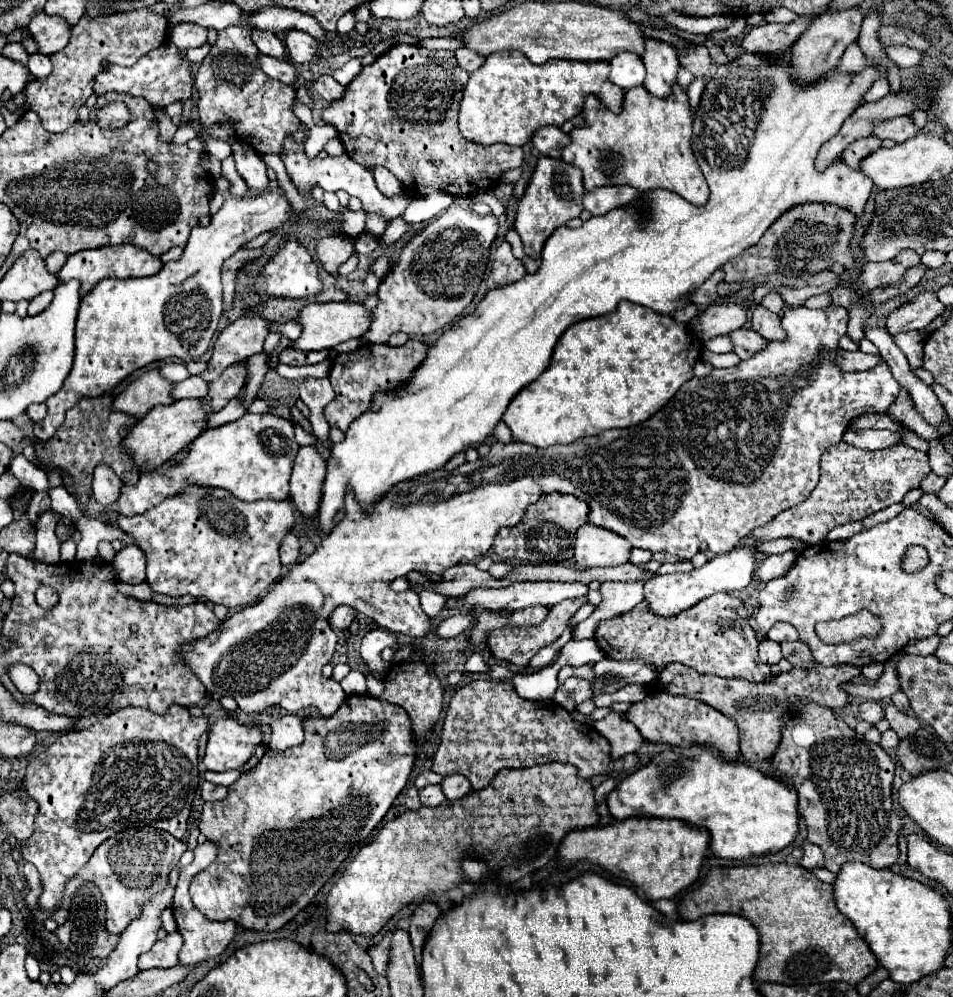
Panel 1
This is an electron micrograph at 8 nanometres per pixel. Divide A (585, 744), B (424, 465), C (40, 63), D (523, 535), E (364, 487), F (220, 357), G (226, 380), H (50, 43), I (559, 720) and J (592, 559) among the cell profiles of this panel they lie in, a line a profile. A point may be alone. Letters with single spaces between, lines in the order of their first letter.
A I
B E
C
D
F
G
H
J

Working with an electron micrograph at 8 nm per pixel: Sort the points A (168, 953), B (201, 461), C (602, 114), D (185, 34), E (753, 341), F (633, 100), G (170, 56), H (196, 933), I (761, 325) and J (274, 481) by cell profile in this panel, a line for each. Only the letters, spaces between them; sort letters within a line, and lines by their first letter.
A
B J
C F
D
E
G
H
I

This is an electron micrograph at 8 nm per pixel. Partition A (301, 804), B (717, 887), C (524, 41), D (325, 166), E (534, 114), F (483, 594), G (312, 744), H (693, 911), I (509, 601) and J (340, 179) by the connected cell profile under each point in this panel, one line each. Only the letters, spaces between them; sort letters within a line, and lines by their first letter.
A G
B H
C
D J
E
F I

